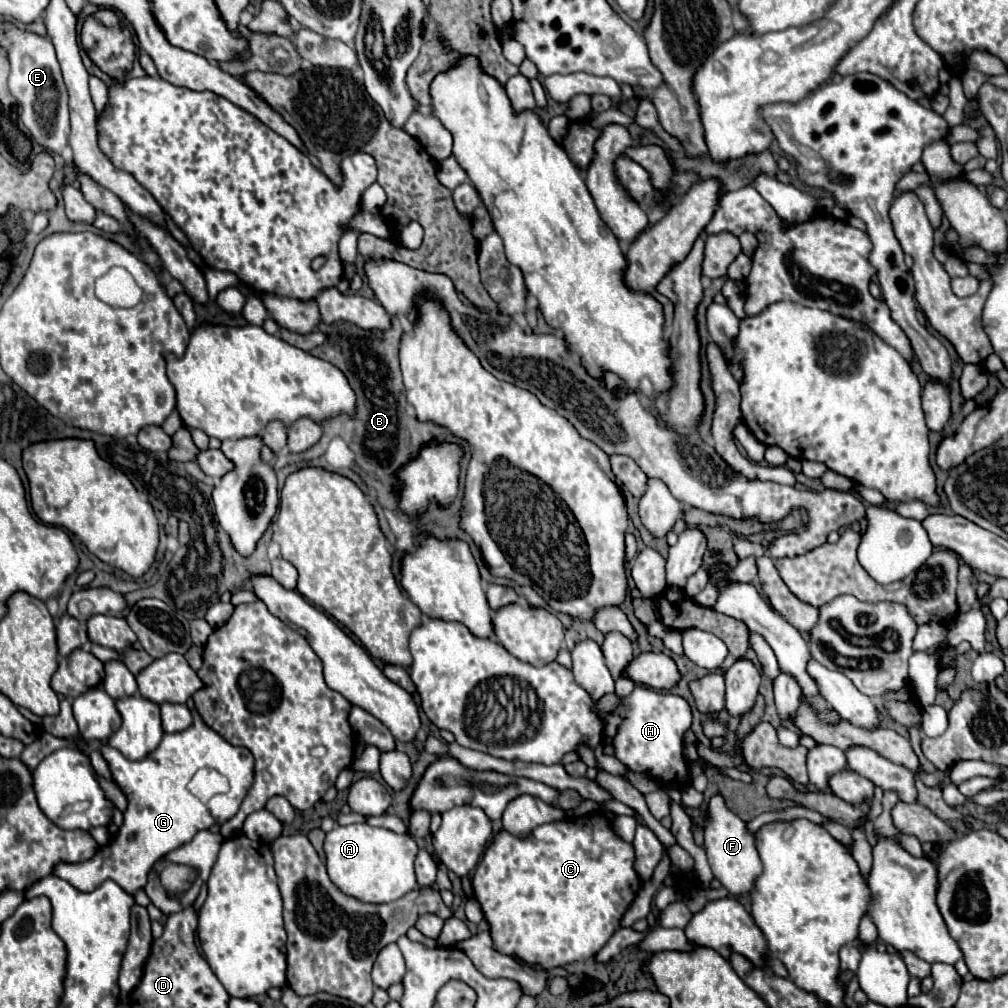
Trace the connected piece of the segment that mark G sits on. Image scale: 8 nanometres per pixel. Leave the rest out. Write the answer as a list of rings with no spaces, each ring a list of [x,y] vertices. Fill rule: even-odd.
[[[193,712],[195,722],[181,732],[163,734],[157,750],[153,750],[143,760],[127,760],[119,750],[103,746],[101,754],[109,762],[113,780],[125,792],[129,806],[125,810],[125,822],[119,828],[115,840],[99,850],[95,858],[83,864],[59,864],[55,868],[57,876],[71,880],[75,888],[89,892],[97,888],[103,880],[115,880],[127,894],[135,894],[147,884],[147,876],[157,860],[167,856],[171,850],[187,844],[197,830],[211,828],[213,824],[223,824],[233,818],[247,796],[253,780],[253,760],[247,748],[235,748],[227,744],[215,730],[211,730],[197,712]],[[199,768],[211,768],[223,774],[231,790],[227,794],[215,796],[209,804],[199,802],[189,790],[187,782]]]

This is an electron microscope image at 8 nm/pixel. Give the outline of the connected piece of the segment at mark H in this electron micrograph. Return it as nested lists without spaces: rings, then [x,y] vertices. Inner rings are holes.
[[[636,685],[627,698],[619,698],[619,704],[611,714],[621,718],[617,734],[613,736],[615,758],[629,770],[649,774],[663,788],[683,790],[689,786],[689,762],[683,754],[683,736],[691,726],[689,704],[671,692],[657,692],[647,686]]]

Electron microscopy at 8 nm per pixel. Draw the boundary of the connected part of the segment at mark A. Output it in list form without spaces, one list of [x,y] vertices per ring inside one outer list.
[[[337,824],[331,832],[327,832],[323,850],[331,882],[343,894],[353,896],[361,902],[393,902],[417,886],[413,862],[419,852],[419,846],[409,834],[395,834],[387,828],[373,828],[369,824]]]

